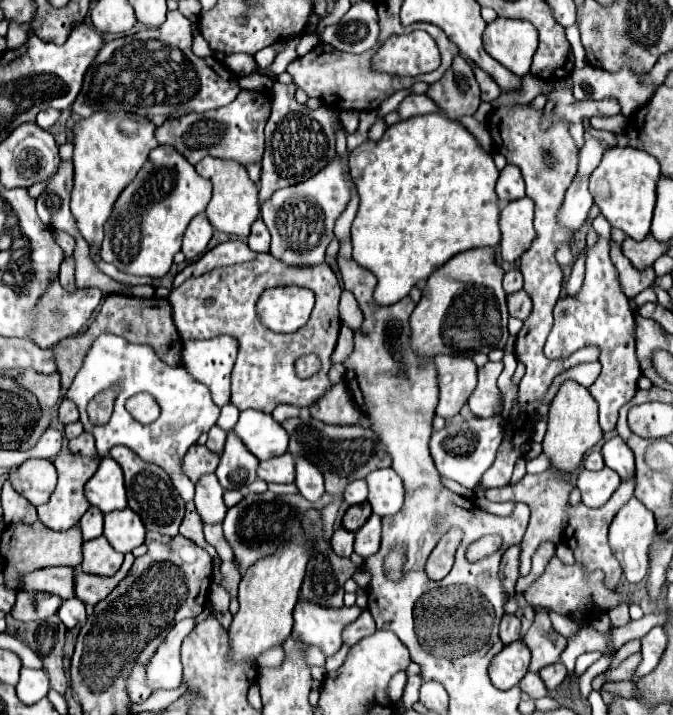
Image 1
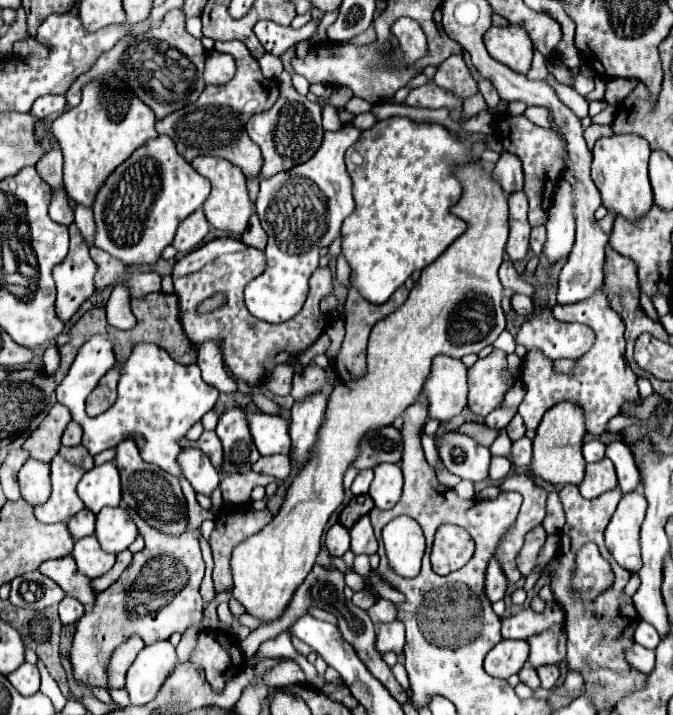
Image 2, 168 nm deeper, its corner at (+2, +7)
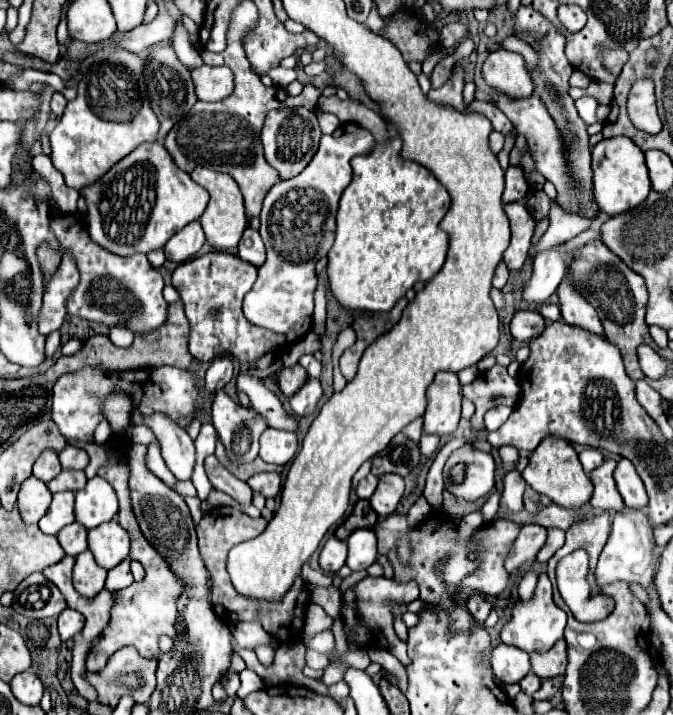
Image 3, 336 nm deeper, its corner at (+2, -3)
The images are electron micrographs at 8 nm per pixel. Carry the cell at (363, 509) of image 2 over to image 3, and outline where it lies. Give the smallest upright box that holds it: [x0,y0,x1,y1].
[335,499,377,539]

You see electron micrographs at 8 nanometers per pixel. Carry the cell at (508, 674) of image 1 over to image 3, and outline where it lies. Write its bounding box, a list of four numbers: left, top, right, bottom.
[491,643,529,683]

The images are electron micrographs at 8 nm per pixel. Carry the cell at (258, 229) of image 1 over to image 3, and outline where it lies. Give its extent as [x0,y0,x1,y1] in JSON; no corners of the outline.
[239,227,265,267]

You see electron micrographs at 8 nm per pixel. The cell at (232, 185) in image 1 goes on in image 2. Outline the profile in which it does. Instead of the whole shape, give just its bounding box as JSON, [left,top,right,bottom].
[191,157,253,235]

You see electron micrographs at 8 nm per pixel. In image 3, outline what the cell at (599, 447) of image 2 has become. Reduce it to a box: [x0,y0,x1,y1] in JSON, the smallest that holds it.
[579,449,605,473]

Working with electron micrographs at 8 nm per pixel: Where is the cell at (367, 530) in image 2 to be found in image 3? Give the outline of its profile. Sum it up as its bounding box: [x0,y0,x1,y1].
[347,529,377,571]

